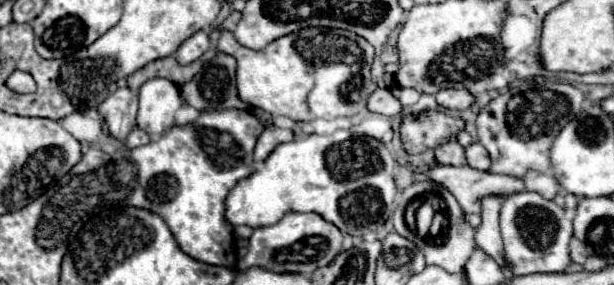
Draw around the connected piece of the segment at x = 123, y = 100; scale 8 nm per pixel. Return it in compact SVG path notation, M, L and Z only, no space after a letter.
M117 89L115 93L107 95L105 101L97 105L99 115L105 119L109 127L109 135L117 141L123 141L129 131L137 127L137 93L131 89Z

